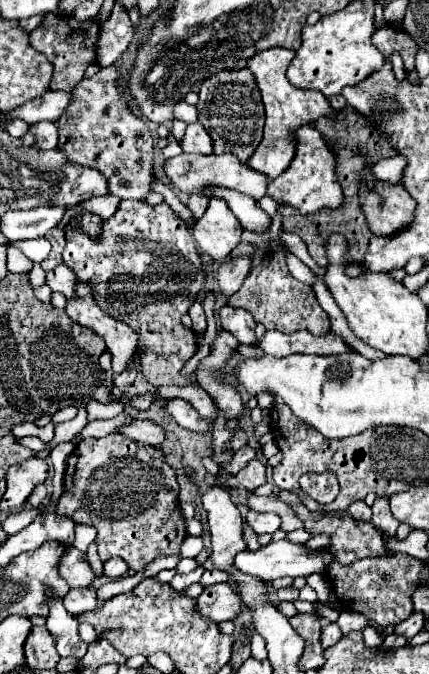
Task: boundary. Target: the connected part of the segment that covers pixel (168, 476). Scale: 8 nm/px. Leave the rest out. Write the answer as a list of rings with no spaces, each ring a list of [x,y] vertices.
[[[119,432],[105,438],[85,438],[67,458],[65,472],[65,488],[57,504],[57,514],[69,516],[71,520],[89,520],[87,524],[97,528],[95,544],[103,562],[119,556],[129,564],[129,568],[141,570],[155,556],[179,554],[179,546],[187,536],[179,510],[179,482],[175,468],[165,462],[165,454],[159,448],[145,446]]]

